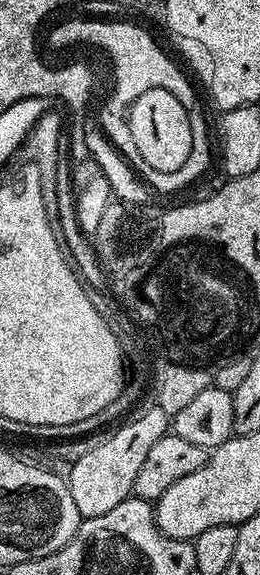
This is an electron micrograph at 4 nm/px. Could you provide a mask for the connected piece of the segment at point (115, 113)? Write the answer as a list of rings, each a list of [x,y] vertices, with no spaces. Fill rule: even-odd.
[[[74,18],[56,25],[48,38],[49,44],[54,48],[68,48],[76,44],[92,44],[112,59],[114,88],[104,106],[98,110],[98,115],[113,147],[138,173],[147,162],[141,158],[136,142],[133,141],[129,109],[140,94],[144,94],[150,89],[166,90],[166,84],[162,84],[162,72],[166,72],[166,64],[170,64],[170,68],[174,68],[174,72],[181,69],[181,65],[164,48],[154,52],[154,56],[150,56],[150,52],[146,52],[146,56],[142,56],[142,52],[138,52],[138,44],[134,44],[134,40],[142,40],[142,48],[157,48],[161,44],[148,30],[132,22],[88,20],[86,18]]]

